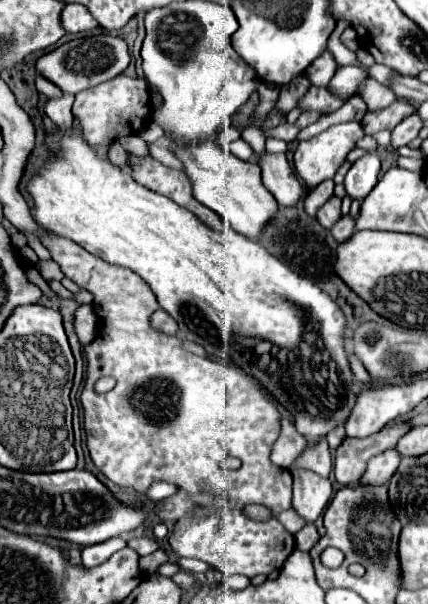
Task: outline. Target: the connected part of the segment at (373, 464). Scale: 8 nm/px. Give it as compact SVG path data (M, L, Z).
M388 449L368 461L366 473L362 475L360 483L388 483L388 479L396 473L400 465L400 453L396 449Z

